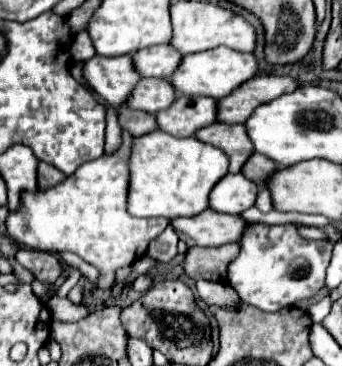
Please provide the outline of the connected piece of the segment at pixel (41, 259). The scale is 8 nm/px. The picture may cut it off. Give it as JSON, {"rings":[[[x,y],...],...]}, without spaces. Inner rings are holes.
{"rings":[[[21,248],[17,252],[17,262],[21,266],[25,266],[29,272],[33,272],[35,278],[43,280],[43,282],[55,282],[63,270],[63,262],[59,260],[59,256],[51,254],[51,252],[39,252],[39,250],[31,250],[31,248]]]}

